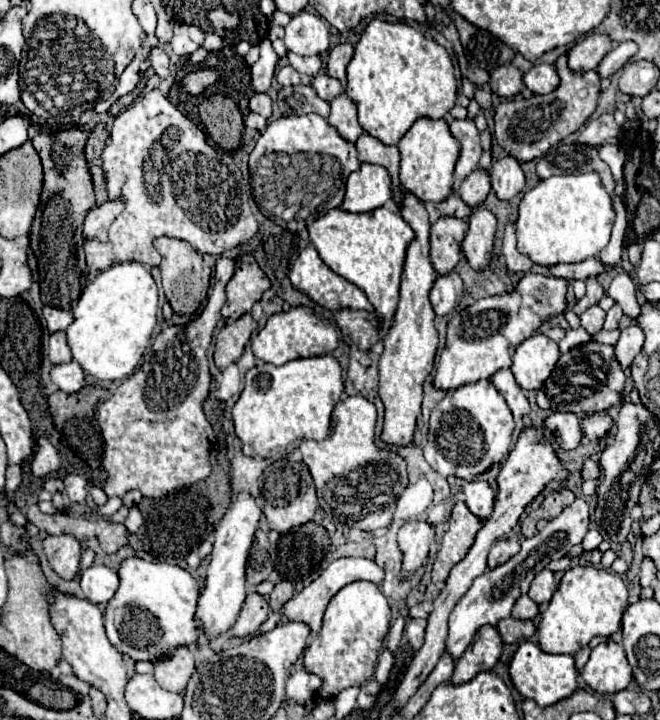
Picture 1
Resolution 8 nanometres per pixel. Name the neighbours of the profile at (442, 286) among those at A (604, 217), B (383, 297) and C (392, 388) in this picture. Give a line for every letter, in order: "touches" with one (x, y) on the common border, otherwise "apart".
A: apart
B: apart
C: touches (429, 297)

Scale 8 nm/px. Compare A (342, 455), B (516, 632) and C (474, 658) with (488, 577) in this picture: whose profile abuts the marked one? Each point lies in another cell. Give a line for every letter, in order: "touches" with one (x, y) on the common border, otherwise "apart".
A: apart
B: touches (501, 619)
C: touches (473, 637)

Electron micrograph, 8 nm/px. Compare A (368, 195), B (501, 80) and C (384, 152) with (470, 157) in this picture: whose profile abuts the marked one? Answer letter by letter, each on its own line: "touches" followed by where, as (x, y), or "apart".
A: apart
B: apart
C: apart

